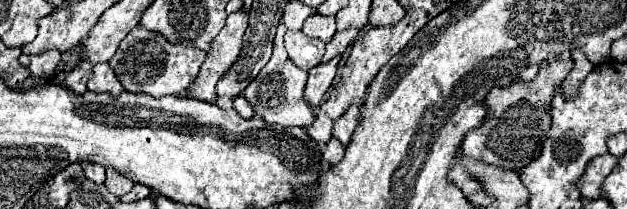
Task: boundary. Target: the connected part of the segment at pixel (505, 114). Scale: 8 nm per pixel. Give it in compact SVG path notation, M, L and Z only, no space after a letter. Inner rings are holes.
M564 52L564 56L554 58L550 66L532 82L514 82L508 88L492 88L486 96L490 108L486 114L486 124L466 134L462 142L464 158L494 164L496 168L506 168L510 172L520 172L520 168L530 164L530 160L536 160L538 152L542 152L542 140L548 136L552 124L550 100L562 80L570 74L572 66L574 60L570 52Z

